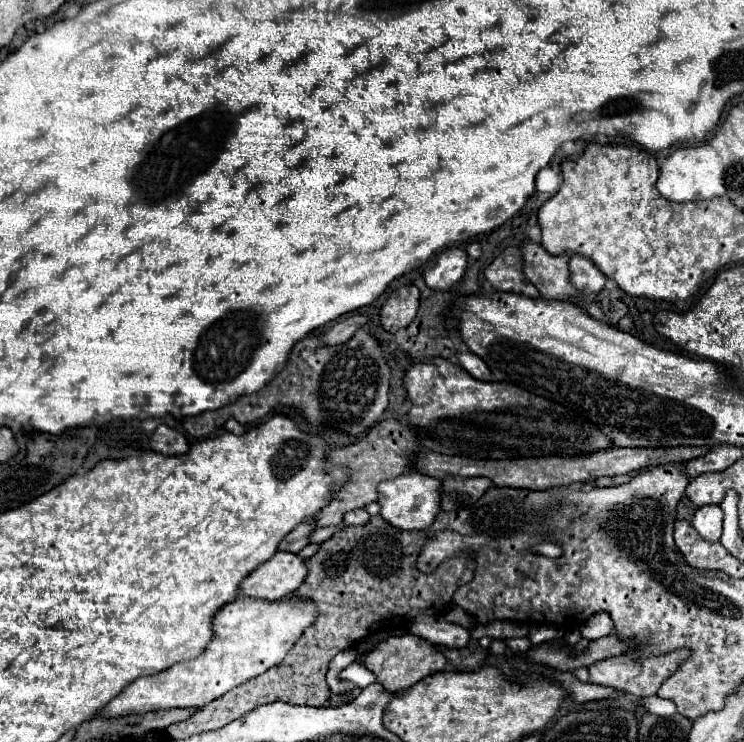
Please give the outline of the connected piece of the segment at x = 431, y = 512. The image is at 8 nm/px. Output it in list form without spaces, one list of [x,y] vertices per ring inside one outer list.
[[[411,470],[405,476],[397,476],[393,480],[385,480],[377,486],[377,492],[379,492],[377,504],[381,506],[379,516],[389,526],[399,528],[399,530],[427,530],[433,524],[435,514],[441,510],[439,486],[441,486],[441,482],[437,478],[425,476],[425,474],[415,472],[415,470]]]

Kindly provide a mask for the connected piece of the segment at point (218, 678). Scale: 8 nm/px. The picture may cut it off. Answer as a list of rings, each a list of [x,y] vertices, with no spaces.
[[[237,596],[237,600],[221,606],[221,610],[213,616],[213,640],[197,658],[173,664],[159,674],[137,678],[109,704],[105,704],[99,710],[99,716],[119,718],[125,714],[171,708],[201,708],[231,688],[241,686],[247,680],[267,672],[271,666],[281,664],[285,654],[293,648],[295,640],[315,620],[315,616],[315,604],[305,598],[293,598],[291,602],[269,602]]]

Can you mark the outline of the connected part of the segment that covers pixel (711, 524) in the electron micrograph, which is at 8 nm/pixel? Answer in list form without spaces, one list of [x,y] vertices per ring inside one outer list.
[[[701,506],[697,508],[691,524],[703,540],[719,542],[723,526],[723,510],[719,506]]]

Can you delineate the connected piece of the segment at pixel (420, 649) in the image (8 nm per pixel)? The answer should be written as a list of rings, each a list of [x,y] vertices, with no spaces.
[[[405,634],[405,636],[389,636],[387,640],[383,640],[383,644],[377,644],[365,656],[363,666],[377,676],[377,682],[387,692],[397,694],[397,692],[403,692],[409,686],[417,684],[425,676],[441,672],[445,668],[445,656],[439,650],[435,650],[435,646],[431,642],[427,642],[419,636],[413,636],[413,634]]]

